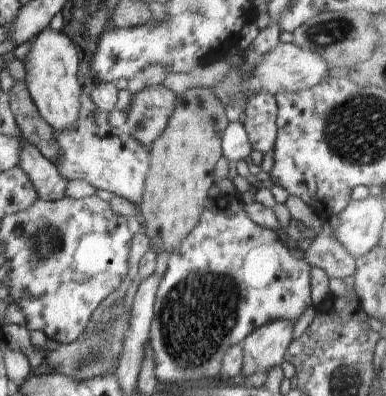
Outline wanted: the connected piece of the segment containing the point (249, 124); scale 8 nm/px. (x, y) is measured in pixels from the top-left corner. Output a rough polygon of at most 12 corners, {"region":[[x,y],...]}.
{"region":[[269,93],[246,100],[246,130],[252,150],[274,149],[278,106]]}

